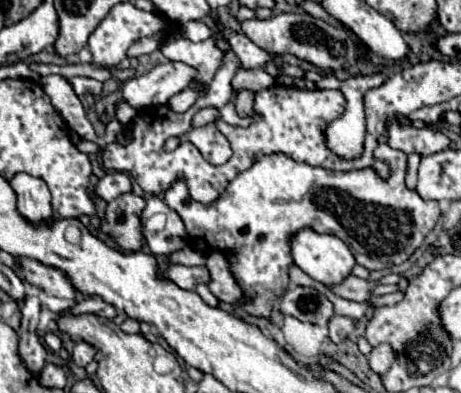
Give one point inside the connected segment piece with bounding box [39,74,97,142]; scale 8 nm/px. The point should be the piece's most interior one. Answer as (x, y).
(61, 93)

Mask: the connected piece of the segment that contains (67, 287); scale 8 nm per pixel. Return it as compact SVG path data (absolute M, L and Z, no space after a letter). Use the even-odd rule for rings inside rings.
M15 258L15 272L31 286L43 290L47 296L73 300L75 288L61 270L43 266L31 258Z

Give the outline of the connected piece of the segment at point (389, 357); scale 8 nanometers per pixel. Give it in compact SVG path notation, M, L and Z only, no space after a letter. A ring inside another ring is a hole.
M387 344L375 346L375 348L371 350L371 354L369 354L369 366L371 366L379 376L383 376L383 374L389 370L389 366L391 366L393 360L395 360L395 352L393 352L391 346L387 346Z

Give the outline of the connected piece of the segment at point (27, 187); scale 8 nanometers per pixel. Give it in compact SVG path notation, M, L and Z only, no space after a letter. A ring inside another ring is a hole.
M15 174L9 184L17 194L17 208L27 220L35 224L53 220L51 194L41 178L29 174Z

